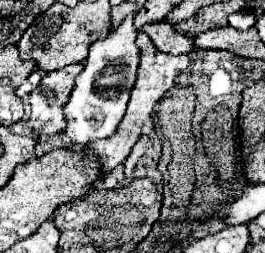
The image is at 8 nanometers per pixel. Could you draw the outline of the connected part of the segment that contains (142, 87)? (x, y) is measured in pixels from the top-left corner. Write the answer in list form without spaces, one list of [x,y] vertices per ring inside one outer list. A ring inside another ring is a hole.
[[[140,32],[136,44],[140,46],[142,54],[140,54],[140,68],[138,68],[138,80],[136,86],[132,88],[132,96],[128,102],[128,110],[126,116],[122,118],[122,124],[116,128],[114,136],[104,138],[104,140],[96,140],[92,144],[88,144],[88,148],[92,152],[96,152],[100,156],[102,162],[102,178],[106,178],[106,174],[110,174],[118,164],[124,164],[124,160],[128,158],[132,146],[138,142],[138,138],[142,136],[142,126],[146,122],[146,118],[150,118],[154,104],[164,96],[164,92],[168,88],[174,86],[174,78],[178,72],[184,72],[190,66],[190,54],[182,54],[182,56],[172,56],[172,54],[164,54],[160,52],[152,40],[148,38],[148,34]]]

